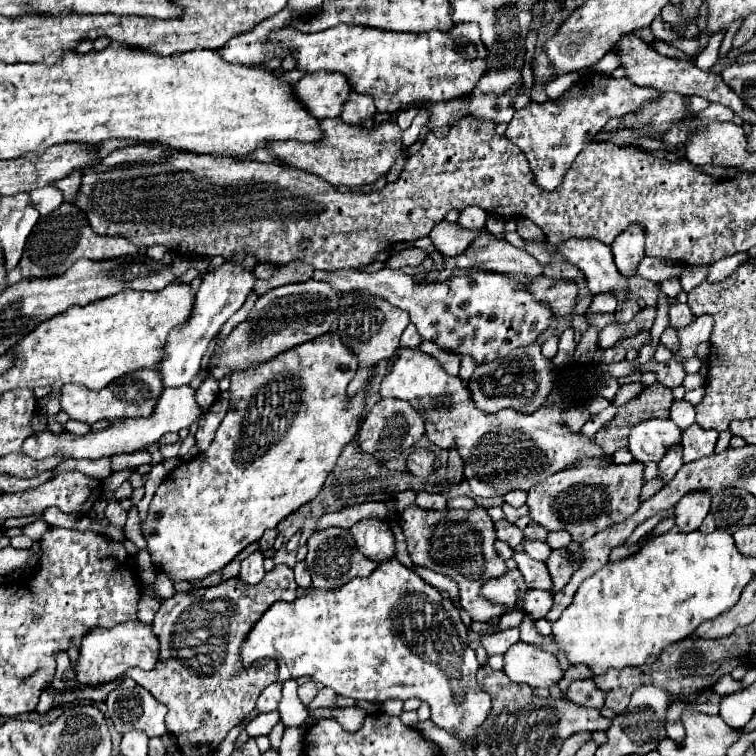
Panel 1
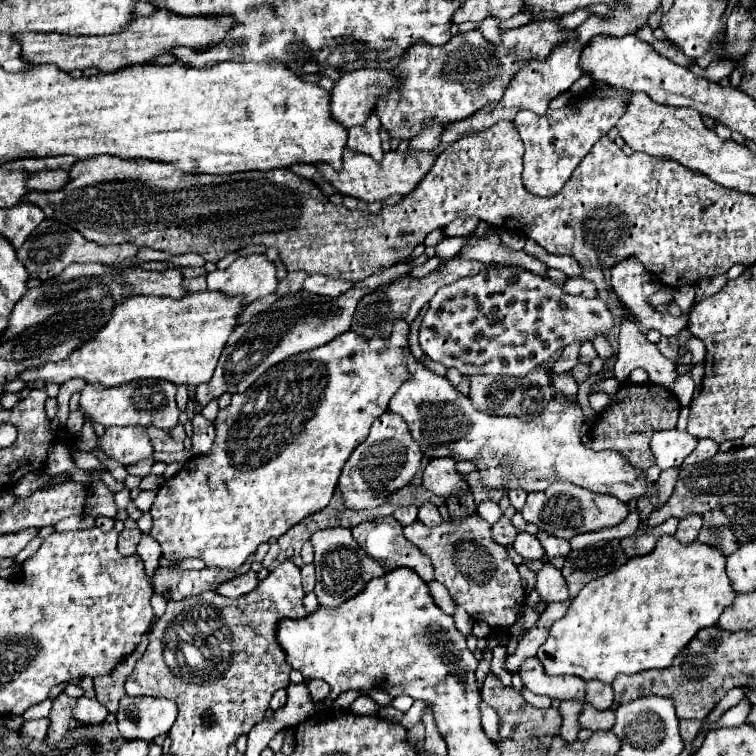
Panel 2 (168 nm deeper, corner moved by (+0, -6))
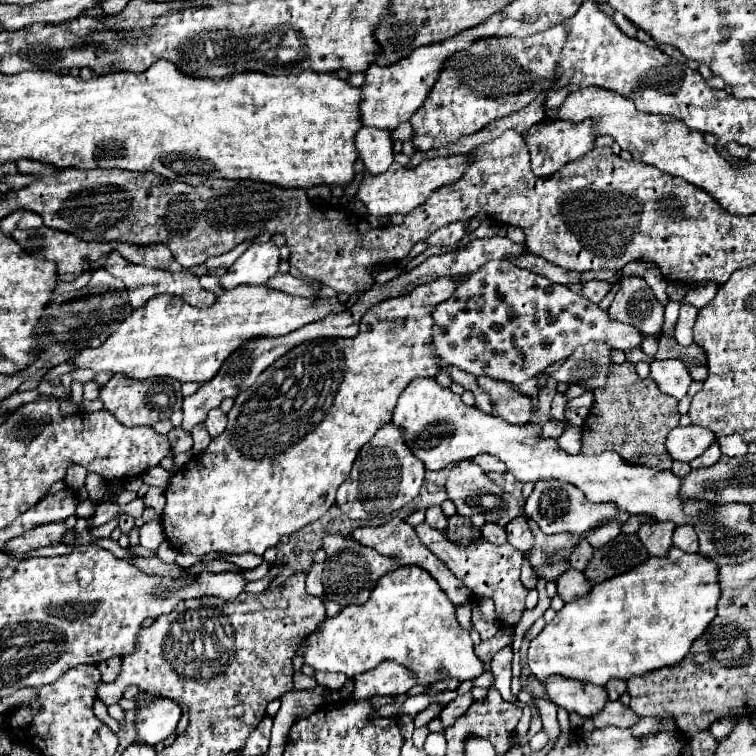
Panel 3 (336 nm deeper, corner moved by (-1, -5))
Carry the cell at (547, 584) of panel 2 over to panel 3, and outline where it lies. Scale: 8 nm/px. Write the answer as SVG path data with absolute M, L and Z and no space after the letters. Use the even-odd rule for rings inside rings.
M576 569L566 571L556 583L558 583L558 595L560 595L566 603L588 595L590 589L592 589L592 583L586 579L586 575L580 573L580 571L576 571Z

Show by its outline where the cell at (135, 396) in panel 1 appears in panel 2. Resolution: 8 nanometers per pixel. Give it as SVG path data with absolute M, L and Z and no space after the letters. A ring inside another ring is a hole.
M135 380L121 384L119 388L95 388L85 386L81 390L79 408L87 414L91 422L97 422L105 428L111 426L155 426L165 432L177 426L179 408L175 404L177 386L167 380Z

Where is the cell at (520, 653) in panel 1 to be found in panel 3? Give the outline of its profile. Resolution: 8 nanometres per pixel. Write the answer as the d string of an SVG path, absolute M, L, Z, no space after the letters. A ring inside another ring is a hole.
M550 679L546 685L548 697L558 707L566 709L568 713L576 713L584 719L596 715L604 709L608 701L608 693L600 685L592 683L580 683L572 679Z

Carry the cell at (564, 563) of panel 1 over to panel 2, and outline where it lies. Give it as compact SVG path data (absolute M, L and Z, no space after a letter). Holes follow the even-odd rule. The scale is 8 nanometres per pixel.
M607 540L585 546L581 550L571 550L565 558L561 572L567 582L569 594L577 596L587 582L605 576L607 572L613 572L625 562L627 556L621 552L619 540Z

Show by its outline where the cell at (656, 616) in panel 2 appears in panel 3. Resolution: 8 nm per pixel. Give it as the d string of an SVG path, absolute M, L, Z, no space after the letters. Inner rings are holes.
M672 547L668 557L650 557L648 563L596 585L586 597L566 603L556 617L546 623L542 633L530 641L528 667L540 683L558 675L564 679L606 685L610 679L626 681L660 667L676 665L684 659L692 641L698 639L716 617L718 599L720 585L716 563L708 563L700 553L684 553Z

